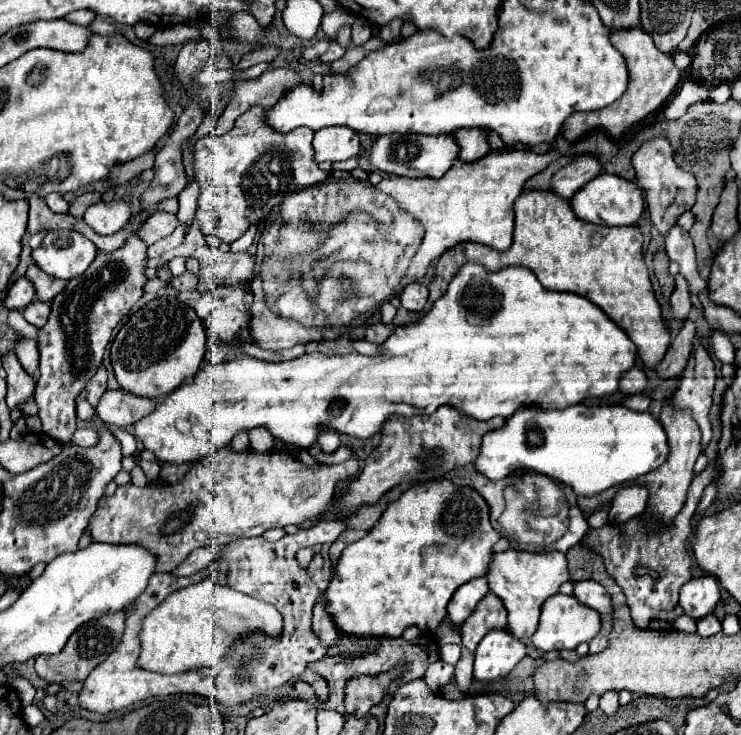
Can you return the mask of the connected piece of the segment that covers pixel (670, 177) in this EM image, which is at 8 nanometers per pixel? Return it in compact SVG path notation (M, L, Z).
M655 137L639 147L633 155L633 167L637 171L637 183L645 189L645 199L649 205L651 223L659 231L661 237L667 237L669 229L677 223L677 219L689 211L695 203L697 181L691 173L681 171L673 161L673 149L665 137Z

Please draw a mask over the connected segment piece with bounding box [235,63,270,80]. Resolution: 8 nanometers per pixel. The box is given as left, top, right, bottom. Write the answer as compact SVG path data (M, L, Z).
M259 63L256 64L248 69L245 69L241 74L235 77L235 80L250 80L259 77L265 71L267 71L270 67L269 63Z

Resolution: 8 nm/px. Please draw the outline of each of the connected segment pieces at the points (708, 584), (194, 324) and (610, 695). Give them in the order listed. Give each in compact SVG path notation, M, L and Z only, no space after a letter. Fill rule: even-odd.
M713 575L693 577L679 591L679 605L693 619L701 619L713 613L719 599L721 599L721 589Z
M161 297L135 311L111 345L111 363L121 389L141 397L163 399L191 379L205 357L205 325L177 297Z
M607 691L601 695L601 703L599 707L607 713L607 715L613 715L619 707L619 691Z

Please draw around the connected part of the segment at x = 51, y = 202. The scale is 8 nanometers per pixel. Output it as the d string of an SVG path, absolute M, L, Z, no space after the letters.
M49 193L49 195L45 197L45 203L49 205L51 211L57 211L57 213L67 213L67 211L69 211L67 201L65 201L61 195L57 195L57 193Z

